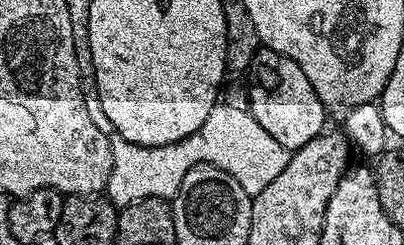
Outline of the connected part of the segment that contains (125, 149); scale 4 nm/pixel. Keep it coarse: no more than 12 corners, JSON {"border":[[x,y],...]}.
{"border":[[221,102],[165,147],[112,139],[107,198],[171,200],[209,163],[255,197],[290,152]]}

